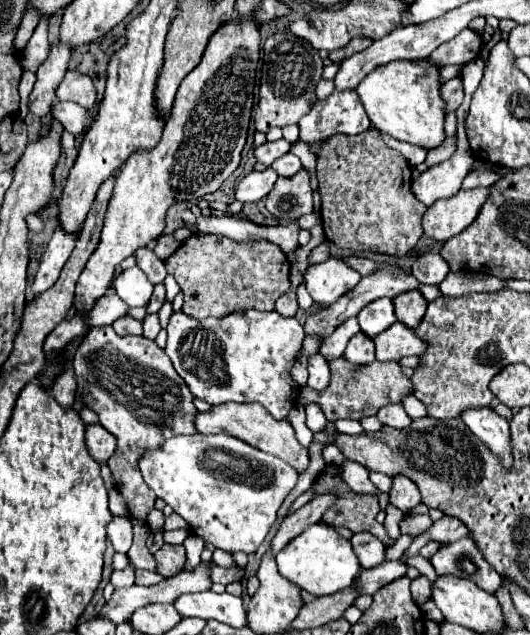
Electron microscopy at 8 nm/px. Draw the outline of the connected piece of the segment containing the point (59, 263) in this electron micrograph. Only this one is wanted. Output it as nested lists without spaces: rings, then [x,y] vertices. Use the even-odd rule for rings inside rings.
[[[57,225],[55,233],[41,257],[35,281],[31,285],[31,291],[35,297],[39,297],[41,293],[45,293],[49,287],[55,285],[65,261],[69,259],[71,251],[75,247],[75,239],[77,239],[75,233],[63,233],[61,225]]]

